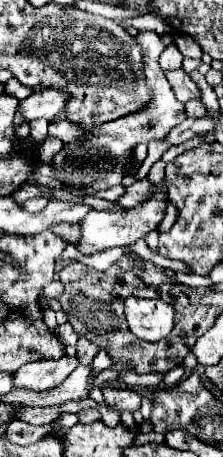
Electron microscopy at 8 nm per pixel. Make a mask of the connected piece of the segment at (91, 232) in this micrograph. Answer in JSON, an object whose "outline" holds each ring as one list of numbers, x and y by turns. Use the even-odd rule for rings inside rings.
{"outline":[[153,186,153,198,149,202,145,202,143,206,137,206,137,208,131,208,129,212,125,214,113,214,113,212,89,212,81,222,79,222,79,232,81,232,81,238,79,242,75,244,75,248,89,256,89,254,95,254,95,252,103,252,103,250,109,250,109,248,115,248,115,246,129,246,133,242,137,242,139,238,143,238,149,230,157,228,157,224,161,222,163,218,163,210,165,210,165,192,159,192,159,188]]}

